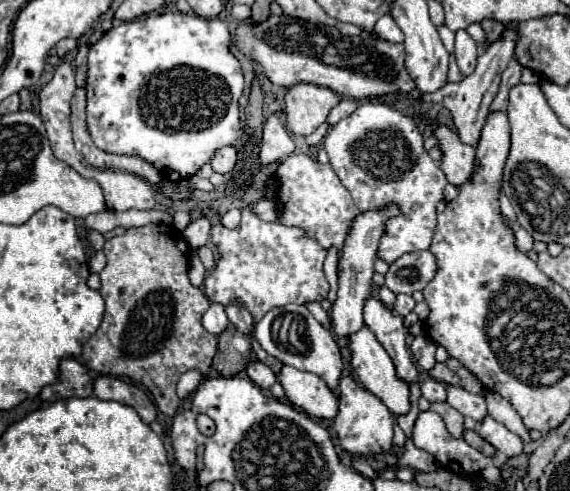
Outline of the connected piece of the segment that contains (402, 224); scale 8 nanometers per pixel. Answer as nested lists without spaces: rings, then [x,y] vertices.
[[[367,101],[359,105],[353,115],[329,127],[323,149],[329,155],[331,167],[363,213],[381,211],[389,205],[399,207],[399,215],[385,221],[385,233],[377,247],[379,259],[393,263],[403,253],[429,249],[437,225],[437,203],[443,201],[447,179],[423,147],[423,135],[409,115],[385,103]]]

